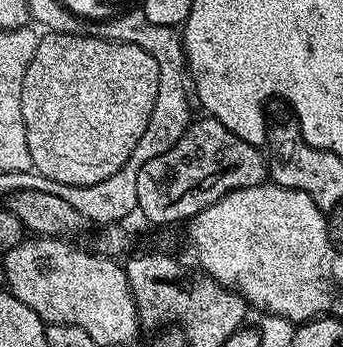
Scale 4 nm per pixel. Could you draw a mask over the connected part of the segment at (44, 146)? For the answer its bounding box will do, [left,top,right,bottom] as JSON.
[21,33,160,187]

